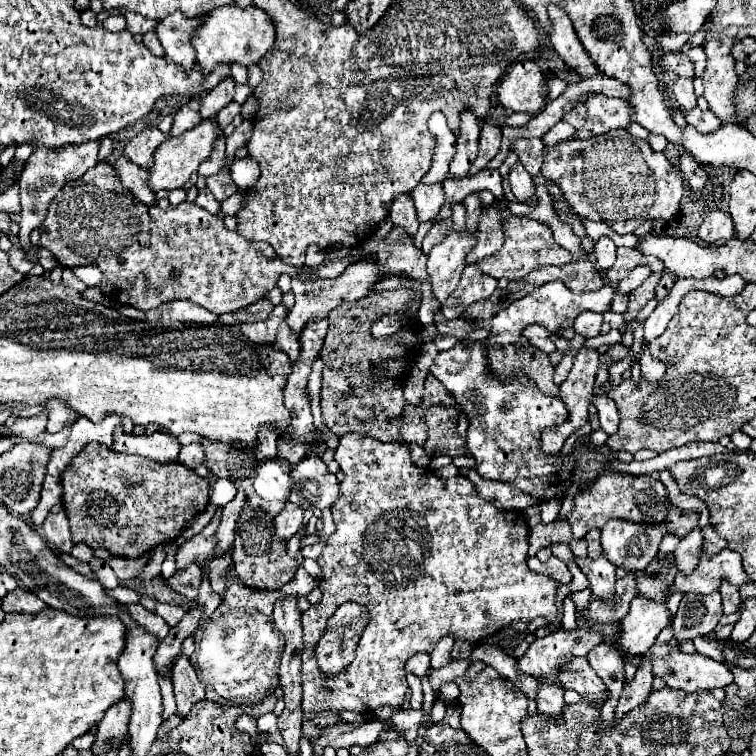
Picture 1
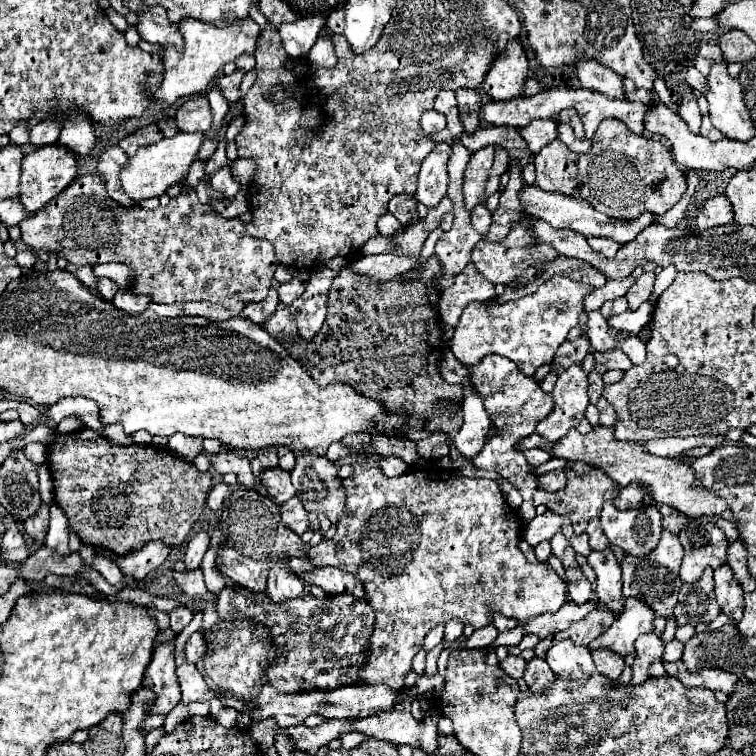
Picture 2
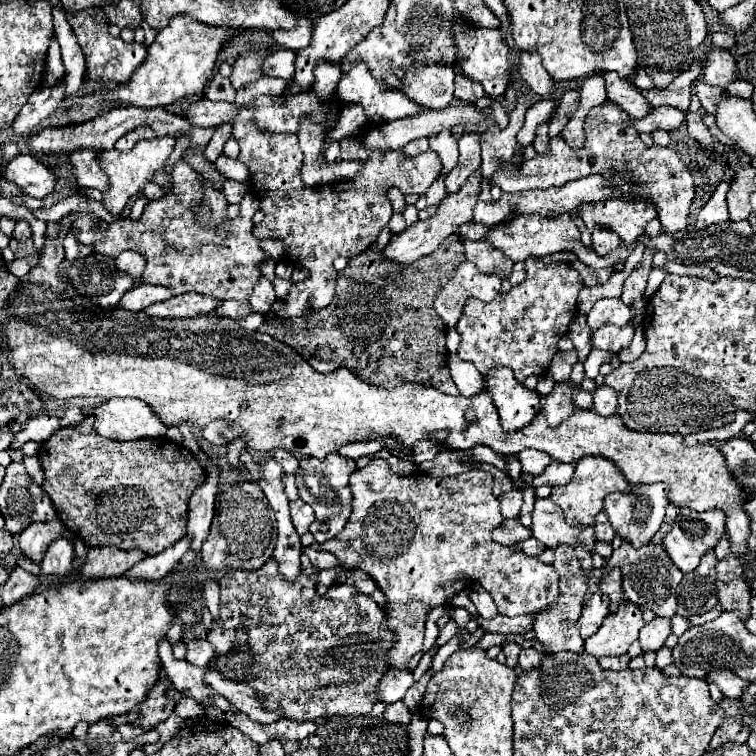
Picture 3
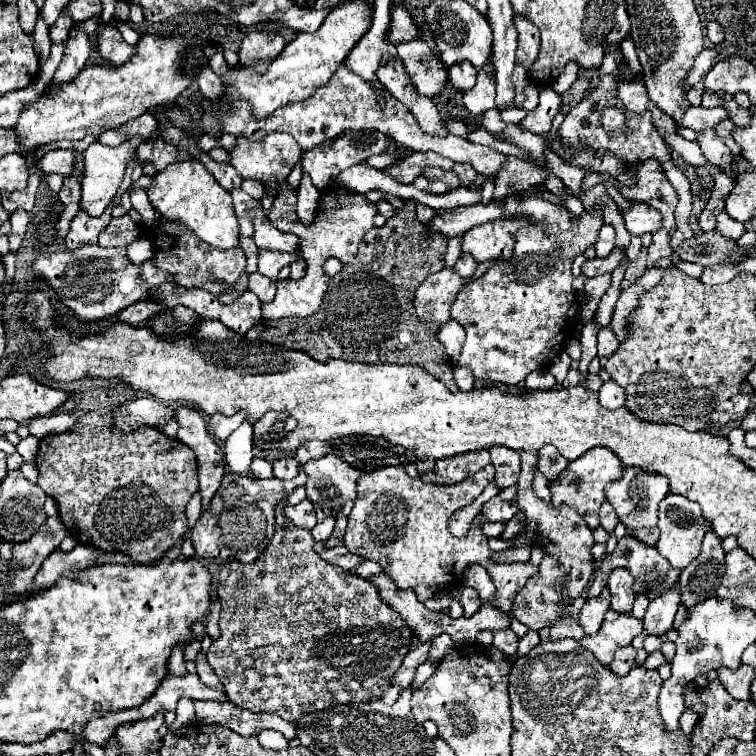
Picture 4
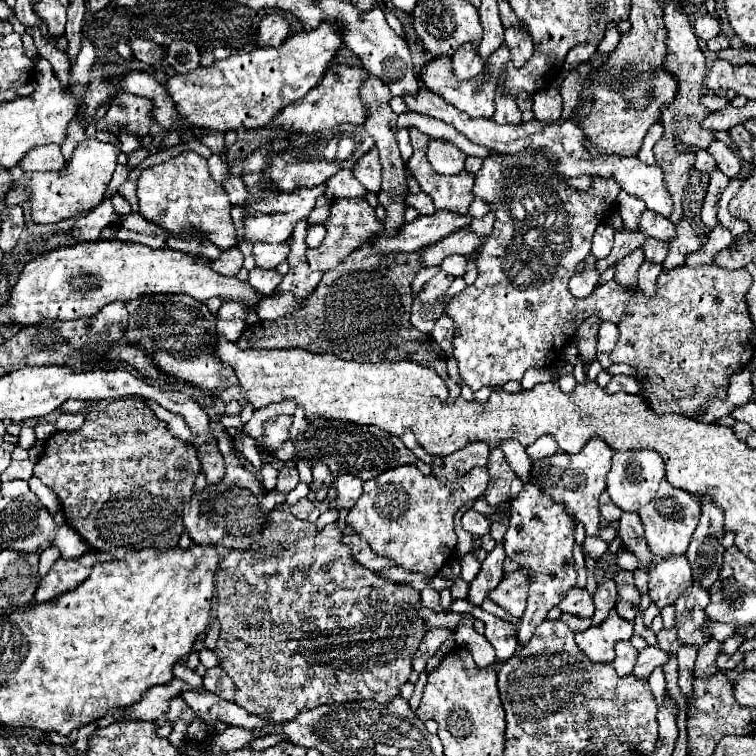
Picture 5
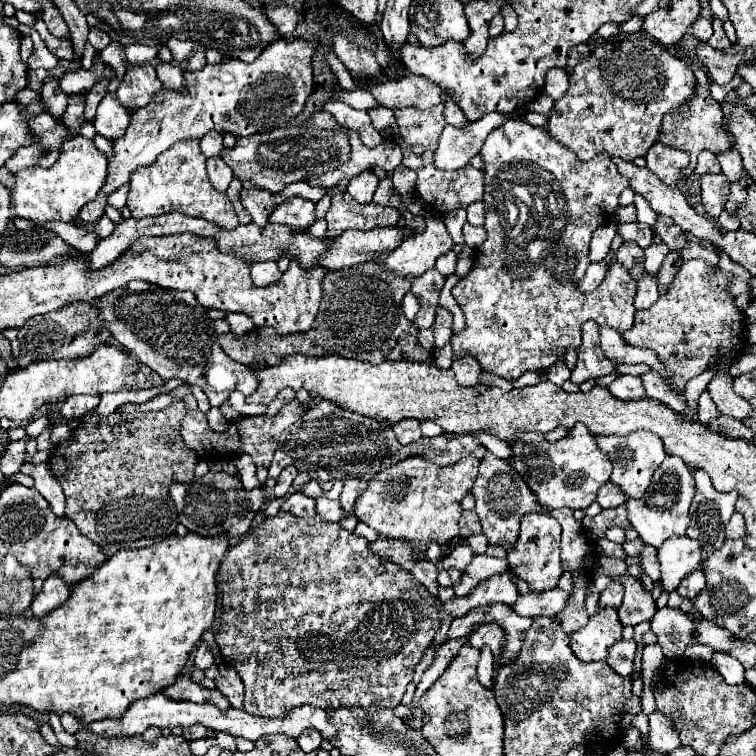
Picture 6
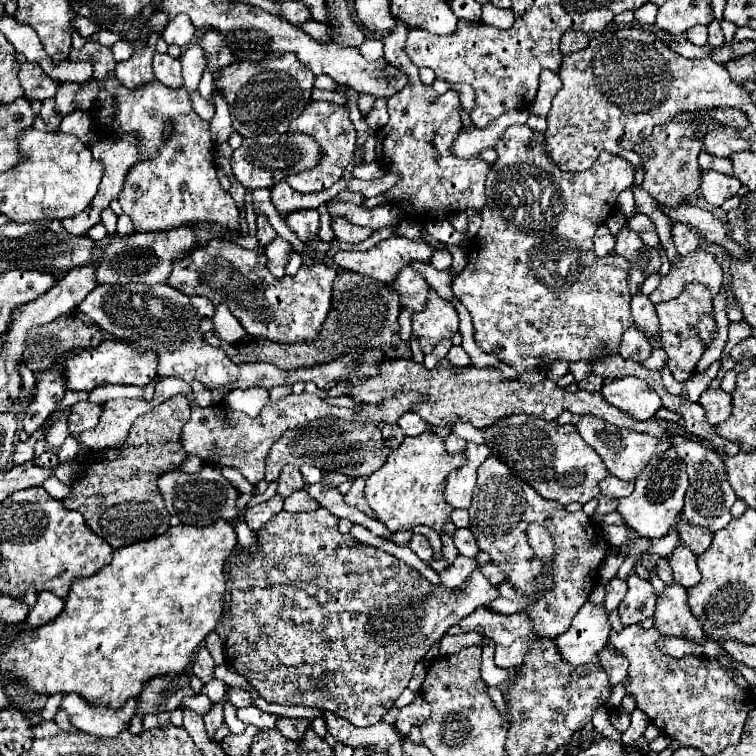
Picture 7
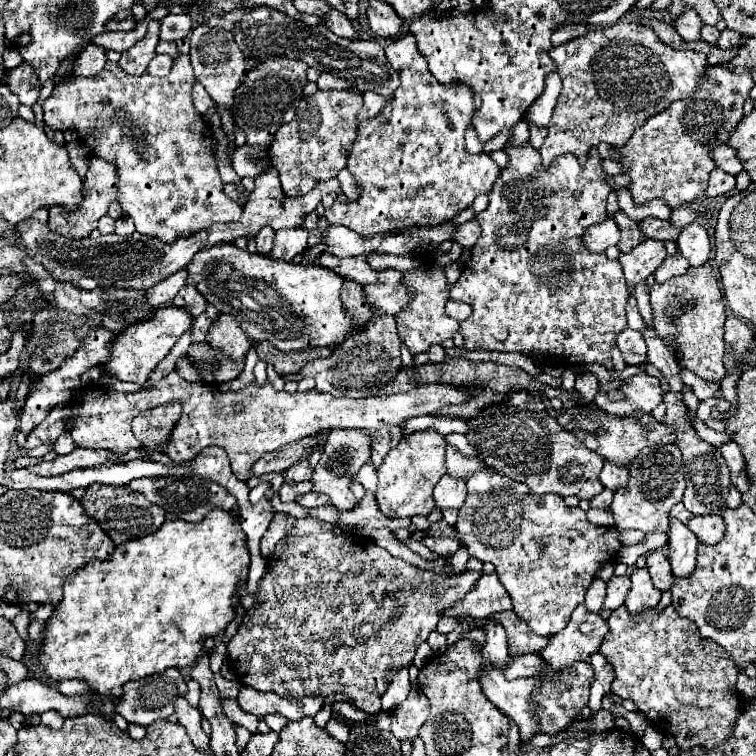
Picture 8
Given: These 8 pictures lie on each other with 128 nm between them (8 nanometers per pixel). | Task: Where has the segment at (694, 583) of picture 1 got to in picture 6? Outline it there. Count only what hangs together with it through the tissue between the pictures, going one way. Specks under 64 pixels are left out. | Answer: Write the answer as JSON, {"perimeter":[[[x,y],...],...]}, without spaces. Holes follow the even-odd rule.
{"perimeter":[[[666,456],[664,462],[656,468],[654,472],[654,492],[646,490],[642,498],[630,498],[626,500],[626,510],[628,510],[628,520],[640,534],[640,538],[654,546],[660,548],[664,540],[668,540],[674,534],[686,534],[686,528],[690,524],[688,518],[688,508],[694,498],[694,480],[692,472],[688,470],[686,462],[678,456]]]}

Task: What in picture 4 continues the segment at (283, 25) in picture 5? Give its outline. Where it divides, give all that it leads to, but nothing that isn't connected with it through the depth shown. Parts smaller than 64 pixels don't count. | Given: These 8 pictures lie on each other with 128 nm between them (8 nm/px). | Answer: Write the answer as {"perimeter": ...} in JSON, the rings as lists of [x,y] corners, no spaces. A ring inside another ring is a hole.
{"perimeter":[[[256,30],[250,32],[240,46],[240,62],[254,62],[254,58],[274,58],[286,46],[284,38],[276,30]]]}

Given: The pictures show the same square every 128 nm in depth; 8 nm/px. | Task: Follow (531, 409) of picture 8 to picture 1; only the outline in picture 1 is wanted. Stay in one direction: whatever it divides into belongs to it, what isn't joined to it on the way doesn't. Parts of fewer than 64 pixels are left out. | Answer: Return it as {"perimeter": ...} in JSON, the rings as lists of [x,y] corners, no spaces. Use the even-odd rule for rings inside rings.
{"perimeter":[[[474,468],[470,470],[460,470],[462,474],[470,476],[474,486],[478,486],[480,494],[484,494],[484,498],[492,498],[494,504],[502,510],[526,510],[530,506],[536,506],[538,500],[530,494],[524,494],[520,488],[516,488],[512,482],[500,482],[500,480],[484,480],[478,476],[478,472]],[[604,472],[598,476],[586,490],[574,496],[572,514],[568,522],[572,526],[572,534],[576,540],[584,538],[590,528],[602,528],[612,518],[622,518],[630,522],[646,522],[646,524],[662,524],[670,508],[670,500],[664,484],[654,476],[630,476],[622,472]]]}

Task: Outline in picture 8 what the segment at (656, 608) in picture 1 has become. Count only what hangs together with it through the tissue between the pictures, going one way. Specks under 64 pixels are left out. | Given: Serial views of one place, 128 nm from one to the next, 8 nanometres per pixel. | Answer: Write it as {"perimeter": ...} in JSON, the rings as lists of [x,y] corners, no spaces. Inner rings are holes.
{"perimeter":[[[574,610],[574,614],[576,620],[570,620],[562,632],[550,636],[548,644],[540,650],[542,658],[554,670],[562,670],[580,660],[590,662],[590,656],[598,652],[600,642],[608,630],[606,620],[594,612],[590,614],[588,610]]]}

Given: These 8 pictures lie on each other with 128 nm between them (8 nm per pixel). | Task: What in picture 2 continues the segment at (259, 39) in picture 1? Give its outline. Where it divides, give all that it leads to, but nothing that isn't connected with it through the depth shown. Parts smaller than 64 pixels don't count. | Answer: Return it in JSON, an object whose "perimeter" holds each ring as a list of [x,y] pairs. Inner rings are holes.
{"perimeter":[[[182,18],[178,24],[178,32],[184,38],[182,50],[176,46],[164,46],[162,48],[162,82],[160,86],[150,92],[152,102],[176,102],[178,98],[190,96],[190,94],[204,94],[208,84],[222,72],[224,64],[234,62],[240,54],[254,54],[254,44],[258,40],[260,28],[252,18],[246,18],[246,22],[226,24],[226,26],[206,26],[194,18]]]}

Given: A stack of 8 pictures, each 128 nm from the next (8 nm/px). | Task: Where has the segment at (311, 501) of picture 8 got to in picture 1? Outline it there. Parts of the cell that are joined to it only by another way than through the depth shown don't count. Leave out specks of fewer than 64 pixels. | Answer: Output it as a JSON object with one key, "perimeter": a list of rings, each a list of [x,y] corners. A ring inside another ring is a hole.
{"perimeter":[[[286,502],[284,510],[280,514],[276,514],[274,518],[274,526],[276,526],[276,534],[284,540],[292,538],[300,526],[302,526],[302,516],[304,516],[304,510],[292,502]]]}

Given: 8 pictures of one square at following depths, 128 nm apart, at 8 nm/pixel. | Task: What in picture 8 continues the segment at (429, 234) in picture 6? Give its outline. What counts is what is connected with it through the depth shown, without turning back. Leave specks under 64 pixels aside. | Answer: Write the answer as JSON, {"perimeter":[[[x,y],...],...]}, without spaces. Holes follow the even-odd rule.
{"perimeter":[[[322,254],[318,258],[318,264],[336,272],[344,280],[352,280],[358,284],[370,284],[374,282],[376,270],[372,270],[362,256],[352,256],[352,258],[340,258],[332,254]]]}

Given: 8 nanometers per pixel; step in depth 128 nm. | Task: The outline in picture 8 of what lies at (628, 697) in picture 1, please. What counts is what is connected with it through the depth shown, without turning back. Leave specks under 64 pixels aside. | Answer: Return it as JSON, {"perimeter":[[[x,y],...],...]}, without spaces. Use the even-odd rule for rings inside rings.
{"perimeter":[[[706,514],[706,516],[694,516],[688,522],[688,528],[698,536],[702,544],[716,544],[724,536],[724,522],[722,516]]]}

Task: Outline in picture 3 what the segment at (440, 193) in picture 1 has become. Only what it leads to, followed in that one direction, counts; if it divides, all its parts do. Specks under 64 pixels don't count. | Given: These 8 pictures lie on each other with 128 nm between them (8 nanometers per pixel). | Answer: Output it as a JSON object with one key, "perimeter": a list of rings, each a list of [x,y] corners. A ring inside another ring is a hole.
{"perimeter":[[[442,130],[428,138],[430,150],[434,150],[440,156],[442,162],[442,174],[448,174],[458,164],[458,144],[450,130]]]}

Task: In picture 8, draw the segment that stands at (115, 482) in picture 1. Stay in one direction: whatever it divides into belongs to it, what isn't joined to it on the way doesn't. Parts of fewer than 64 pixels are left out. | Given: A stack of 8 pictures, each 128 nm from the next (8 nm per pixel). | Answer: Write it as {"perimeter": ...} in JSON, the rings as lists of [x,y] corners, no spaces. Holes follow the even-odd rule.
{"perimeter":[[[168,402],[132,420],[132,432],[142,442],[146,452],[162,450],[170,430],[174,428],[174,422],[180,418],[180,412],[182,412],[180,402]],[[92,484],[86,488],[86,494],[80,498],[82,506],[90,516],[102,526],[102,530],[112,538],[114,544],[124,544],[134,538],[148,536],[156,532],[164,524],[164,510],[156,504],[146,502],[142,494],[130,492],[122,486],[104,486],[104,484]]]}

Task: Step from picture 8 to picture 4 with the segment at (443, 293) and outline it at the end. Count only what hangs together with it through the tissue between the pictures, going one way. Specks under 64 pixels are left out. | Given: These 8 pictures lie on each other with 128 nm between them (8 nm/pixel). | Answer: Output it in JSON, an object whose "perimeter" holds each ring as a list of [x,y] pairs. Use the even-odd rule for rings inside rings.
{"perimeter":[[[448,320],[446,324],[442,324],[438,328],[438,340],[440,344],[446,348],[446,354],[456,362],[462,350],[462,342],[464,342],[464,328],[456,322],[456,320]]]}

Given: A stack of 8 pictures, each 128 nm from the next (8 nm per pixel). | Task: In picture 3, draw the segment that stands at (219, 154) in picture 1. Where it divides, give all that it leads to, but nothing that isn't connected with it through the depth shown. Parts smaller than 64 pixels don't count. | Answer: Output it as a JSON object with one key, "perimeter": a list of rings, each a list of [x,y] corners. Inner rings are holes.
{"perimeter":[[[216,74],[214,80],[210,82],[210,86],[206,86],[206,98],[208,98],[208,100],[226,100],[226,102],[234,102],[236,90],[232,88],[232,84],[230,84],[228,78],[224,78],[222,74]]]}

